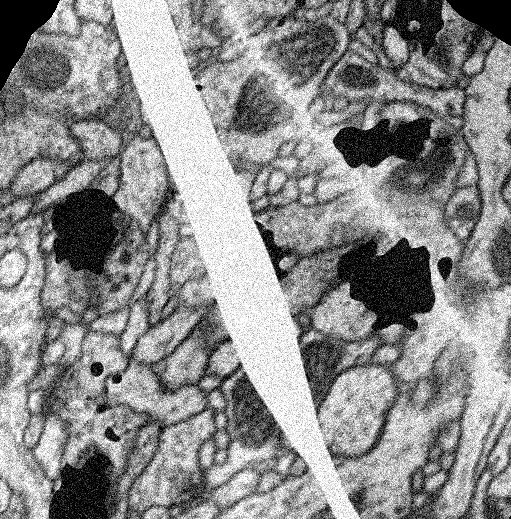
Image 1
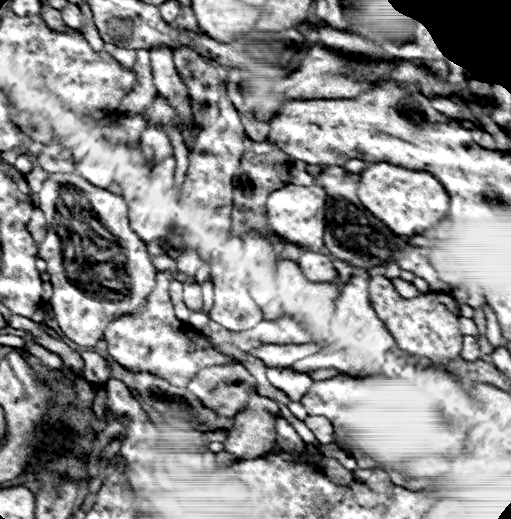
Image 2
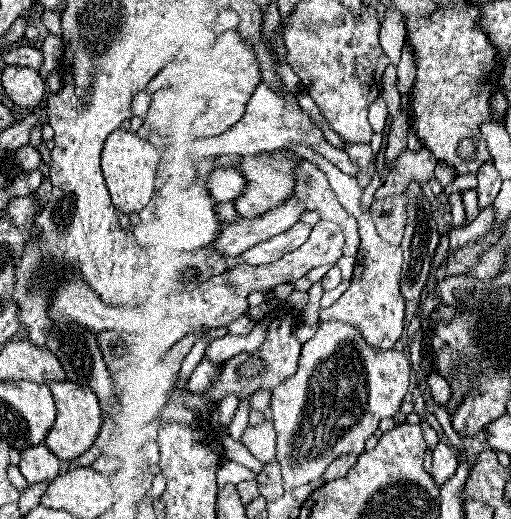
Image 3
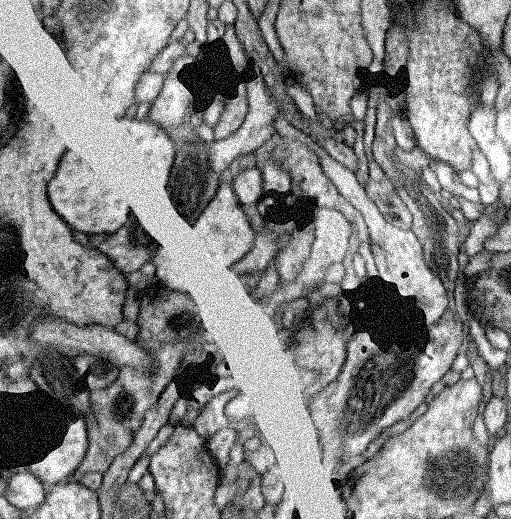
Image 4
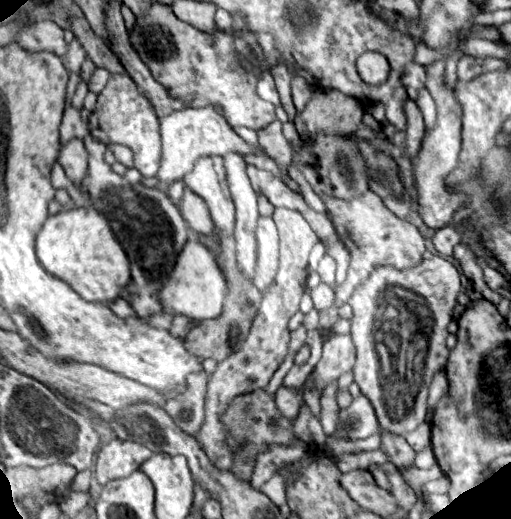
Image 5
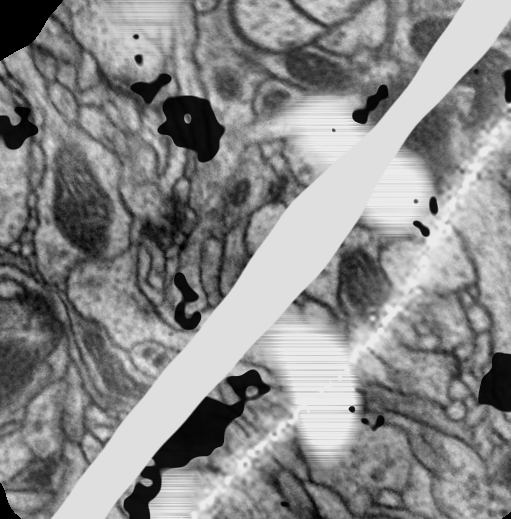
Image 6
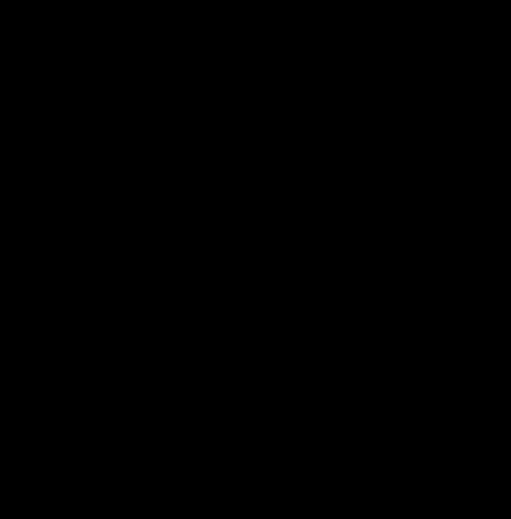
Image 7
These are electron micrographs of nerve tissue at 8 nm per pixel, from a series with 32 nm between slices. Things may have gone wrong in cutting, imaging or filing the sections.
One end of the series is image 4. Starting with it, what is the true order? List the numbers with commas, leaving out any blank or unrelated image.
4, 6, 3, 2, 5, 1

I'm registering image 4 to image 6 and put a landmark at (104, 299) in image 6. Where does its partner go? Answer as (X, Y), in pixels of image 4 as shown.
(413, 282)

